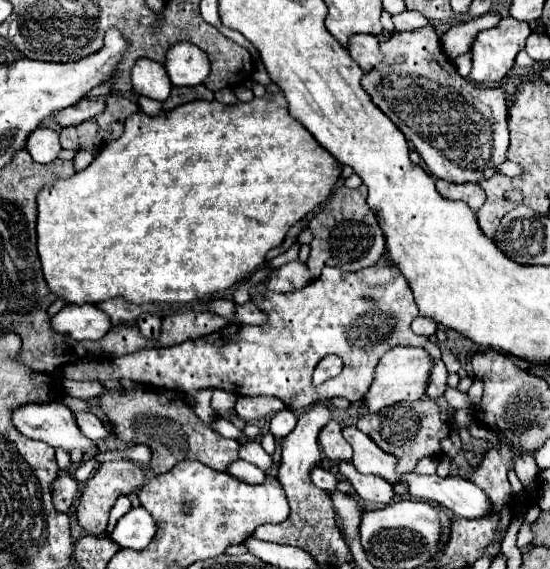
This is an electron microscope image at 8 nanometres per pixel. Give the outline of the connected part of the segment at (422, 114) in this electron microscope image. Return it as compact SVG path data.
M433 23L415 31L395 31L381 43L381 53L383 61L363 75L361 87L415 145L427 169L453 183L493 177L509 147L507 93L463 79L453 59L443 53Z

